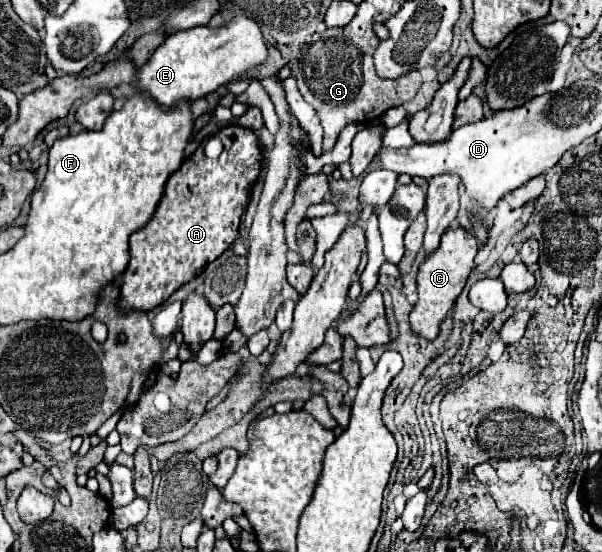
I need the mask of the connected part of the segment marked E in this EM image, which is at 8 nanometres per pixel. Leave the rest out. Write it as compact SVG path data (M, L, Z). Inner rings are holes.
M235 17L221 29L193 27L177 31L165 39L165 43L151 55L151 59L139 69L135 89L153 97L159 105L175 105L183 99L195 101L217 91L221 85L243 77L249 67L255 67L267 59L267 45L263 35L249 17Z

